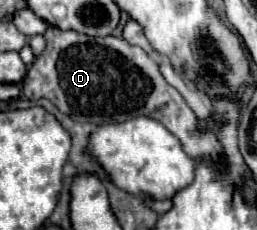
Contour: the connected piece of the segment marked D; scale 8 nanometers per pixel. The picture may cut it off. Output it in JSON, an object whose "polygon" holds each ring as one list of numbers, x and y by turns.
{"polygon":[[48,27,44,39,44,53,34,59,22,81,22,93,28,101,48,99,74,121,94,125,118,123,138,115,152,117,154,111,168,105,168,131,180,139,182,149,194,159,202,155,212,159,220,157,222,149,216,137,212,133,200,135,198,117,186,105,182,95,164,81,158,63,144,49,130,45,122,37,88,37,58,27]]}

